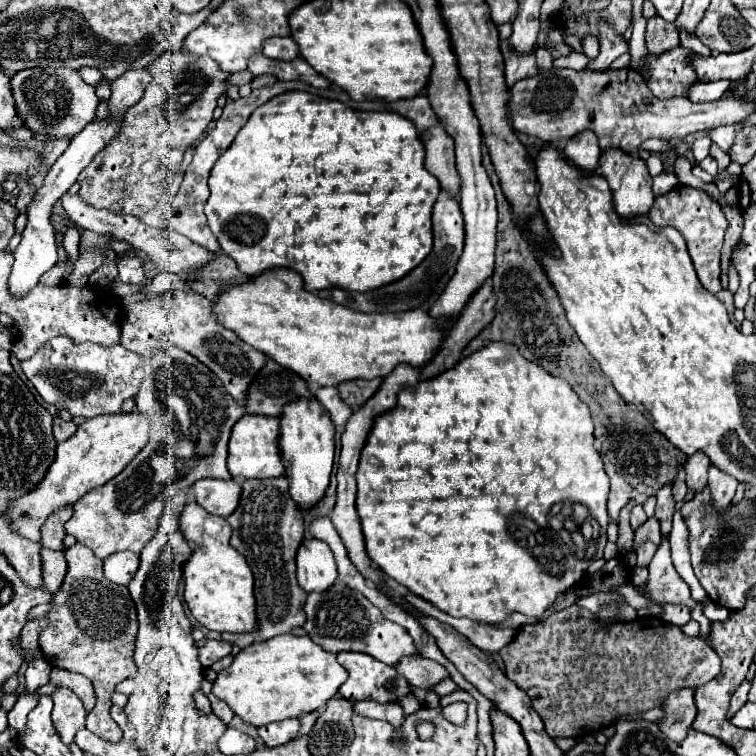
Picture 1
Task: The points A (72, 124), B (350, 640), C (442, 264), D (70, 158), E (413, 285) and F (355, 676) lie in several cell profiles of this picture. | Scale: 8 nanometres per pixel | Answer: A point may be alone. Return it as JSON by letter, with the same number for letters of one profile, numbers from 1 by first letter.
{"A":1,"B":2,"C":3,"D":4,"E":3,"F":5}

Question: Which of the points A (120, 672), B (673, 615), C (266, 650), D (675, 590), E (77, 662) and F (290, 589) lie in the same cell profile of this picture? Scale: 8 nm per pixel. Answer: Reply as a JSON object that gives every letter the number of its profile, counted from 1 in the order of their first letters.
{"A":1,"B":2,"C":3,"D":4,"E":1,"F":5}

